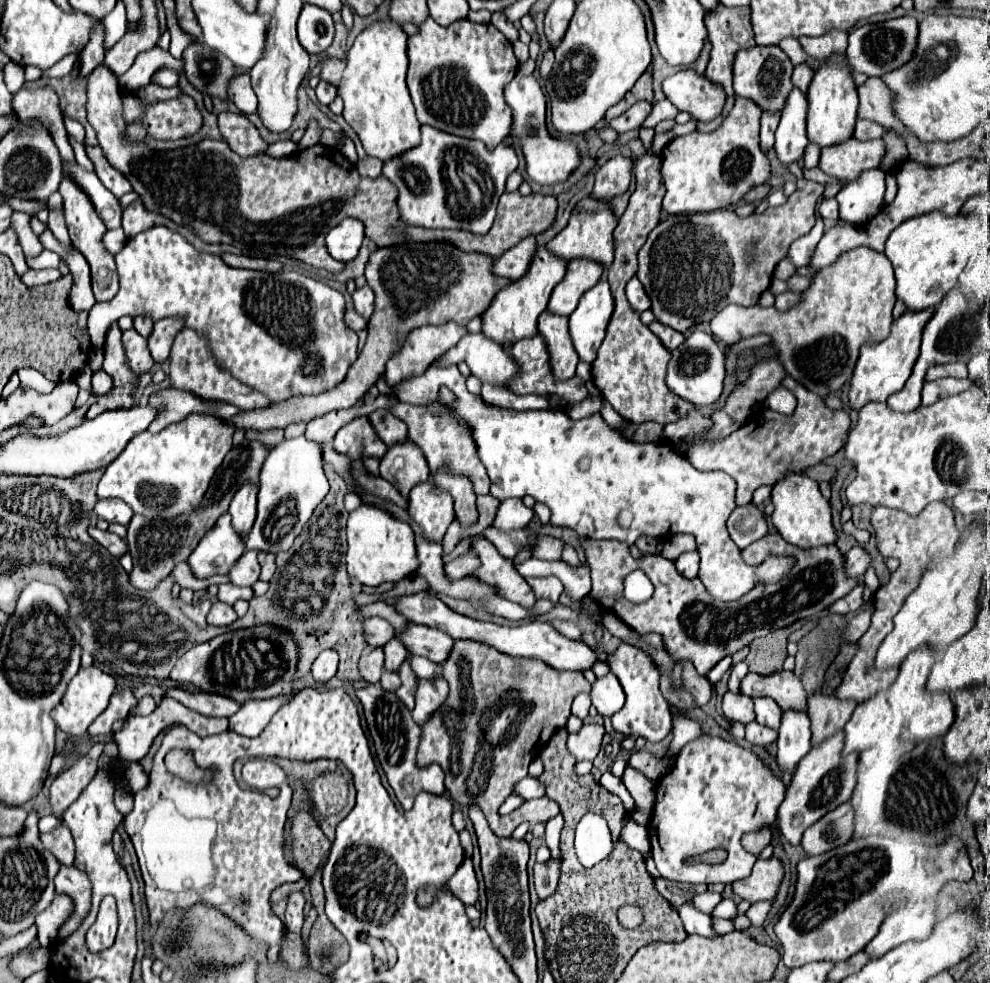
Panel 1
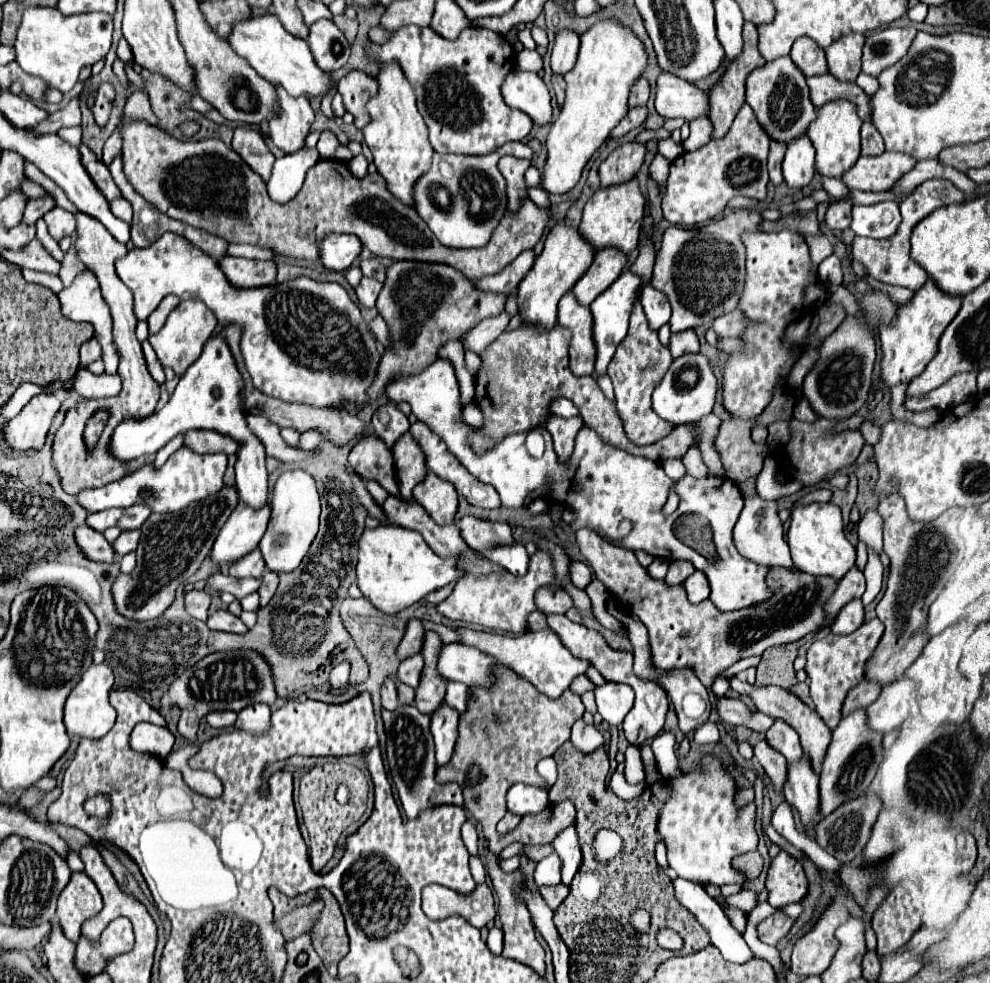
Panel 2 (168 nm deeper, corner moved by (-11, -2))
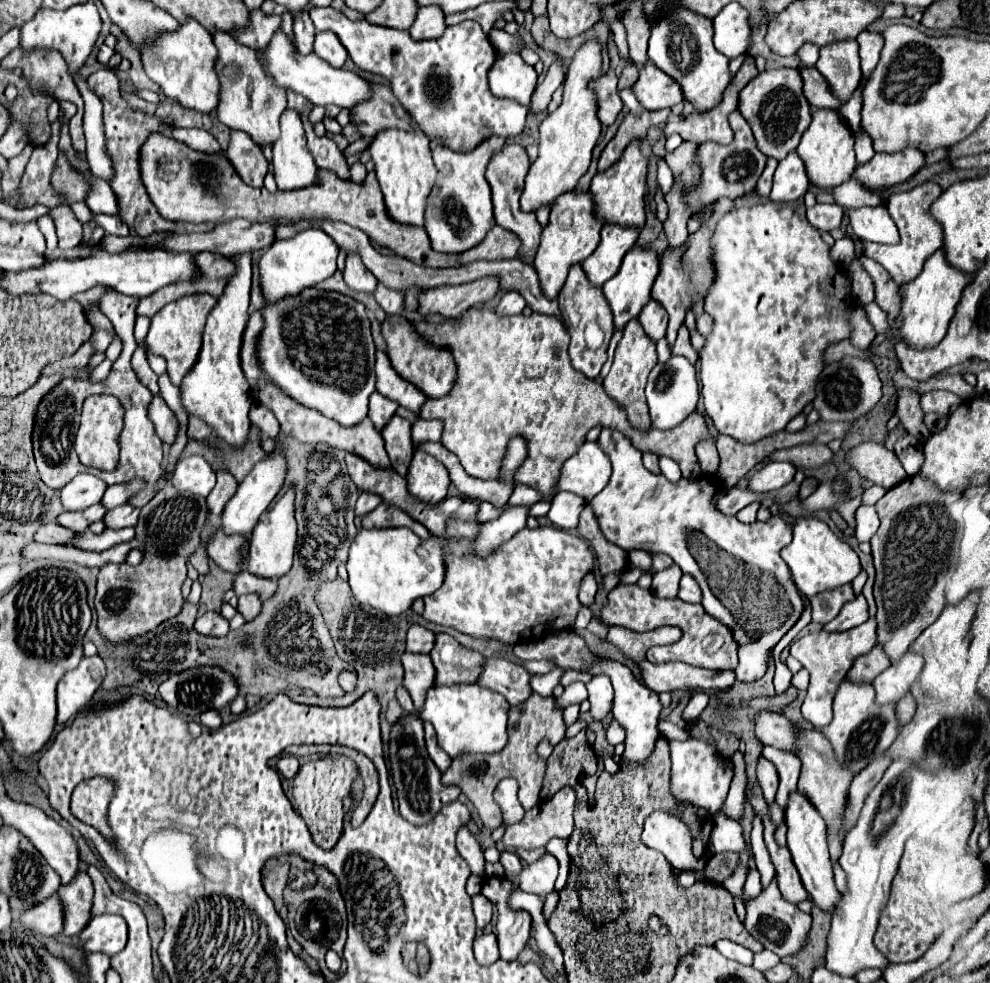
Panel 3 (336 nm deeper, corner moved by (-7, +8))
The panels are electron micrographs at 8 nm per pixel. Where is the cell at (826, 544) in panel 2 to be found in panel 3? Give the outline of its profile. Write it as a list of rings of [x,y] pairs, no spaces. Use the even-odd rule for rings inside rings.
[[[796,516],[792,530],[794,540],[782,550],[782,558],[786,560],[800,592],[812,598],[818,592],[832,590],[856,578],[856,574],[860,572],[858,554],[846,542],[842,542],[826,522],[818,520],[816,516]]]

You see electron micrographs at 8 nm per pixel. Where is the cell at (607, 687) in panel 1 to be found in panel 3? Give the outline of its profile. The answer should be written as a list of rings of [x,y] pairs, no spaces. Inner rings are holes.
[[[594,676],[588,684],[588,700],[592,704],[590,714],[594,720],[604,720],[612,712],[614,704],[614,688],[608,676]]]

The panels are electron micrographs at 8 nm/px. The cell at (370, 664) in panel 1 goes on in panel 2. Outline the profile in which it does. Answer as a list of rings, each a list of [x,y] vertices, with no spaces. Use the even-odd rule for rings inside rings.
[[[386,682],[382,686],[382,706],[384,710],[390,710],[390,712],[398,708],[398,694],[396,694],[394,682]]]

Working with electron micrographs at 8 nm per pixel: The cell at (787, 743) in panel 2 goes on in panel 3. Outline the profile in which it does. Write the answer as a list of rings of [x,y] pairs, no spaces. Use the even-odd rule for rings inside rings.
[[[764,746],[764,756],[774,762],[774,766],[778,768],[778,776],[780,776],[780,788],[776,794],[776,802],[786,808],[788,802],[788,794],[796,788],[798,782],[798,774],[800,774],[800,758],[792,756],[792,752],[780,752],[778,748],[772,746]]]

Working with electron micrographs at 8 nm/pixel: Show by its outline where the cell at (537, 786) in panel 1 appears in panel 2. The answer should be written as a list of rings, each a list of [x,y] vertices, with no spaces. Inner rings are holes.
[[[514,784],[510,786],[506,794],[506,808],[508,812],[516,816],[528,816],[528,814],[540,814],[548,806],[548,794],[546,790],[540,790],[536,786],[524,786]]]

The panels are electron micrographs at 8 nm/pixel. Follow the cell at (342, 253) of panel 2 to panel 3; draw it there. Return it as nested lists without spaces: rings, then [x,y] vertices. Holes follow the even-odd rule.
[[[308,228],[298,232],[294,238],[278,240],[260,260],[260,284],[266,302],[272,304],[284,296],[296,296],[308,286],[316,286],[336,272],[338,244],[322,228]]]

